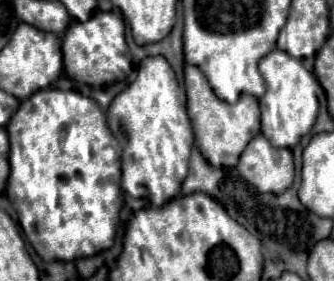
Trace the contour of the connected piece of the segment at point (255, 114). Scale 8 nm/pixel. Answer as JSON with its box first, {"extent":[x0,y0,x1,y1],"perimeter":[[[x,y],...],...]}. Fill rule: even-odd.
{"extent":[185,65,259,167],"perimeter":[[[185,65],[185,91],[187,91],[187,113],[193,125],[195,143],[203,157],[213,167],[235,167],[243,147],[259,133],[259,105],[253,95],[241,95],[237,103],[227,103],[215,97],[211,85],[199,67]]]}

